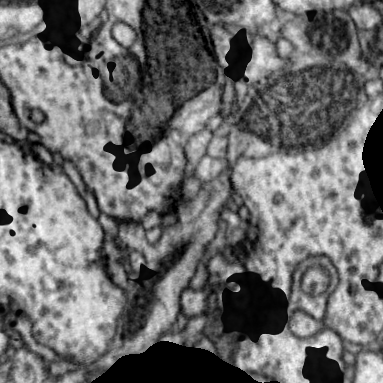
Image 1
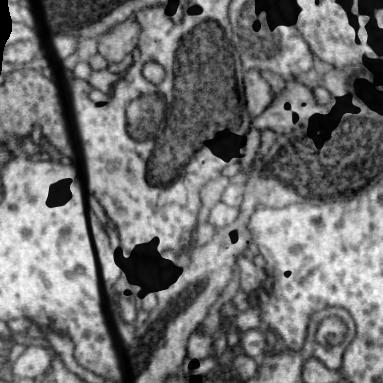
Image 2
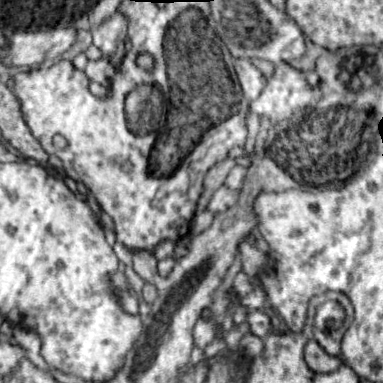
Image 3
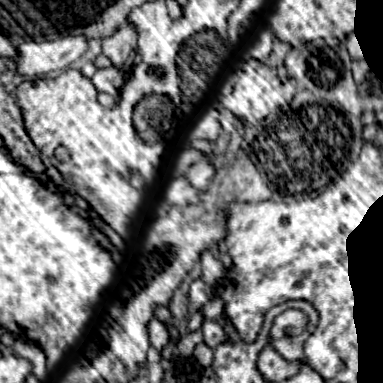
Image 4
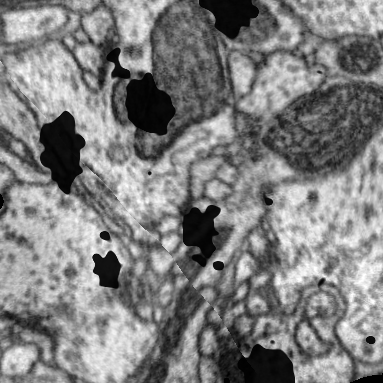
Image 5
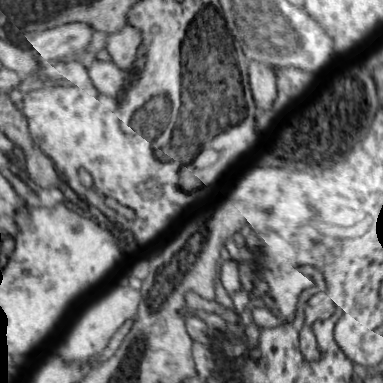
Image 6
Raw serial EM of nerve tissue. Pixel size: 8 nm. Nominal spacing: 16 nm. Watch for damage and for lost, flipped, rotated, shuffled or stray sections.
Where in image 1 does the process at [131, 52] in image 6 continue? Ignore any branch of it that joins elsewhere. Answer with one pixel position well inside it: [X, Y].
[89, 2]

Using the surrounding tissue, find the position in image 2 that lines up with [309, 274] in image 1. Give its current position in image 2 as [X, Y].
[326, 325]

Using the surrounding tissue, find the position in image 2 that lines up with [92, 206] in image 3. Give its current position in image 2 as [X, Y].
[95, 212]

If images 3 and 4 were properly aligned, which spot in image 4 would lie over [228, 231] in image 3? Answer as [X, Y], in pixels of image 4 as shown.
[189, 231]

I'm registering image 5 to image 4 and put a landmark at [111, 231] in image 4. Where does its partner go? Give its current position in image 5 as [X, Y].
[115, 214]

